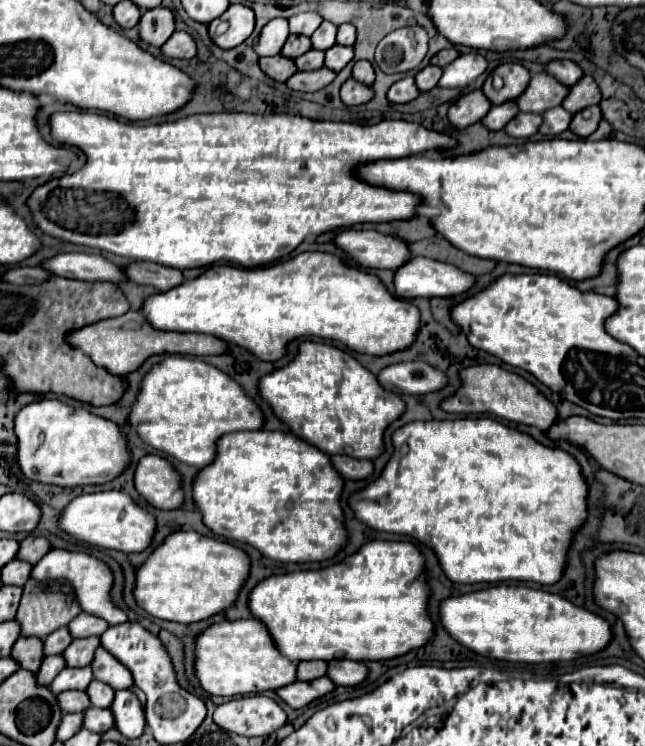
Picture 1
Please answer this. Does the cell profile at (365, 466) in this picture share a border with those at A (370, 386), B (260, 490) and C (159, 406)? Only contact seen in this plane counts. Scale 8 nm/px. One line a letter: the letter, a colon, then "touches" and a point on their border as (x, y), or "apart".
A: touches (351, 456)
B: touches (334, 467)
C: apart

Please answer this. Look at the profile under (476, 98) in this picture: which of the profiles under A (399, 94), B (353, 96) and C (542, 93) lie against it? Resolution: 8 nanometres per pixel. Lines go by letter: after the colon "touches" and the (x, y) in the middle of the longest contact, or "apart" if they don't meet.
A: apart
B: apart
C: apart

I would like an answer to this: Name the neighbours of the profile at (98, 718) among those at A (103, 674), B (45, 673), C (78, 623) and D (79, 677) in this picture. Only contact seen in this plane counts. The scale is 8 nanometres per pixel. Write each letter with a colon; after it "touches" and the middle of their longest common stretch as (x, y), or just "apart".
A: apart
B: apart
C: apart
D: apart

